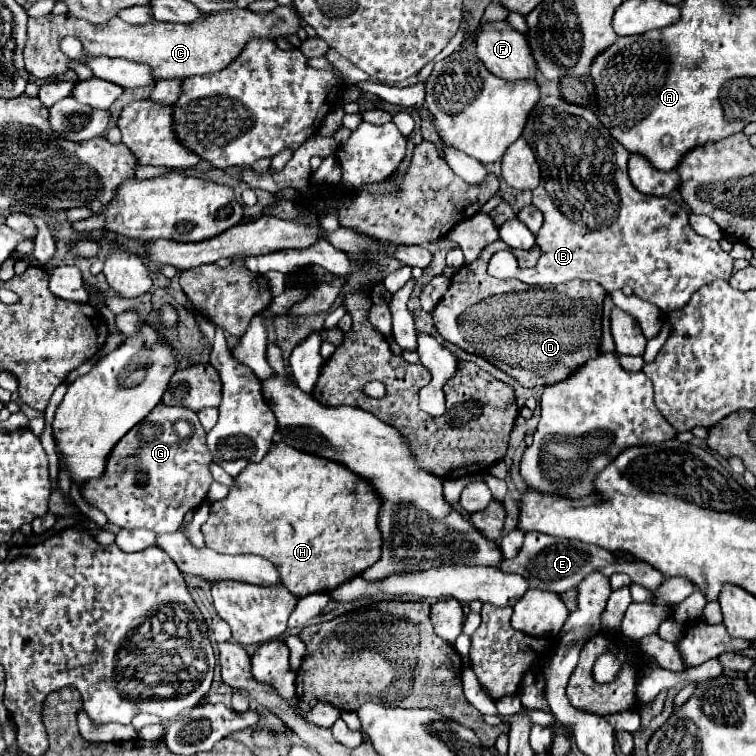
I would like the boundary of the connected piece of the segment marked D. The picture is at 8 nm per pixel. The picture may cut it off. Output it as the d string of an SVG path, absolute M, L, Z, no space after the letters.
M502 240L490 244L472 264L462 266L452 276L448 292L432 310L434 328L444 340L486 358L526 388L556 384L572 368L598 354L606 292L596 282L580 280L558 286L528 286L516 278L492 278L486 266L498 250L508 250L508 246Z

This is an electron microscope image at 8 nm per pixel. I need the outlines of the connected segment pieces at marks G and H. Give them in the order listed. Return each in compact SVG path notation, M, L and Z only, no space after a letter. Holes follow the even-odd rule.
M158 404L144 424L136 424L108 456L106 474L90 480L82 496L88 504L102 510L112 526L146 528L156 534L176 532L182 526L186 512L196 510L212 484L210 452L206 448L206 432L198 422L196 412ZM176 420L186 420L192 426L188 438L180 438L174 430Z
M278 442L272 444L262 462L248 464L248 468L236 476L236 486L224 500L210 506L210 516L202 524L202 534L206 546L220 554L260 554L262 558L268 558L280 570L282 584L302 598L312 592L332 590L380 560L380 504L382 500L378 498L378 492L372 490L372 484L344 468L340 462L312 456Z

